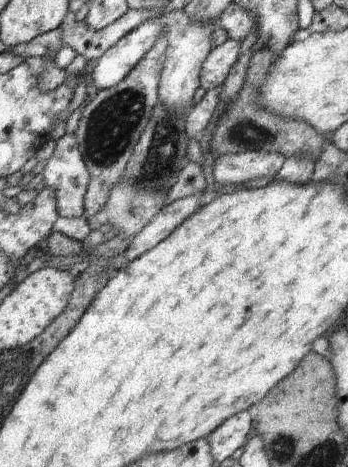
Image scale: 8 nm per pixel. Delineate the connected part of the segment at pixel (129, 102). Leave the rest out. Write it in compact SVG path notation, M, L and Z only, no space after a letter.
M166 29L162 32L162 37L156 42L156 45L139 61L139 64L115 87L107 90L93 90L90 99L84 105L83 116L77 125L77 131L74 132L79 152L81 153L85 168L89 173L89 184L84 194L83 204L84 213L87 218L83 221L89 221L105 206L109 193L117 181L125 173L129 159L133 154L135 145L139 142L143 129L147 126L148 120L152 115L154 106L158 103L158 88L160 83L160 74L163 70L166 58L167 39Z

